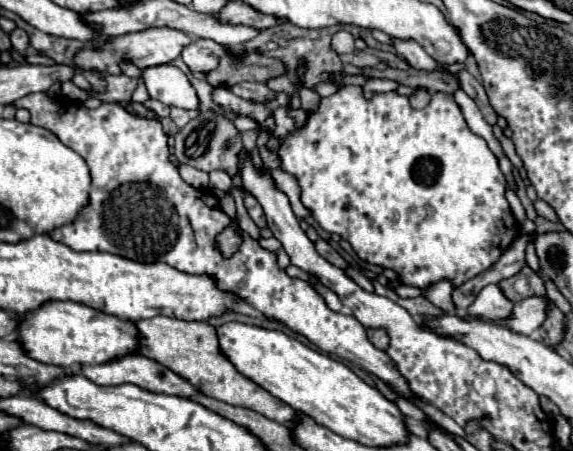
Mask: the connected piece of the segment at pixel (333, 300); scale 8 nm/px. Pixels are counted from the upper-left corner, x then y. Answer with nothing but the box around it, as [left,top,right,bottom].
[311,277,341,313]

